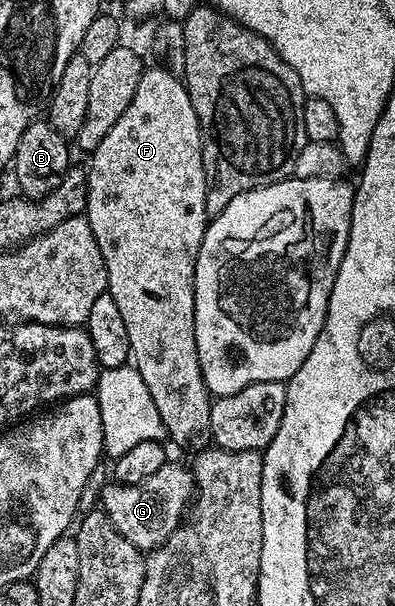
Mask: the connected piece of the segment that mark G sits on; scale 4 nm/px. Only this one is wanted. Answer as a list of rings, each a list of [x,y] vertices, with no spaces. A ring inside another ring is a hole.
[[[167,461],[142,485],[107,482],[101,491],[100,505],[124,539],[142,551],[151,551],[164,544],[171,533],[181,526],[194,496],[193,472],[187,466]]]

